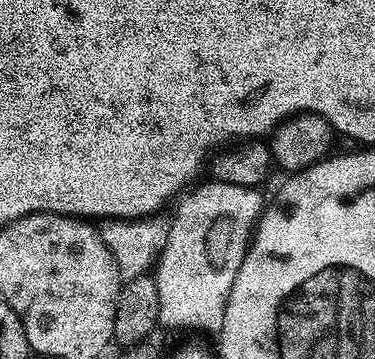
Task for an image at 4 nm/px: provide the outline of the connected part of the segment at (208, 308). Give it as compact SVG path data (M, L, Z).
M214 179L208 183L199 185L194 192L186 191L180 197L182 200L177 213L168 221L169 237L155 264L155 279L159 290L159 324L162 329L186 328L189 332L221 333L227 298L231 294L235 274L239 274L239 266L249 250L255 225L261 218L263 203L261 204L261 196L256 187L248 188L242 184Z

